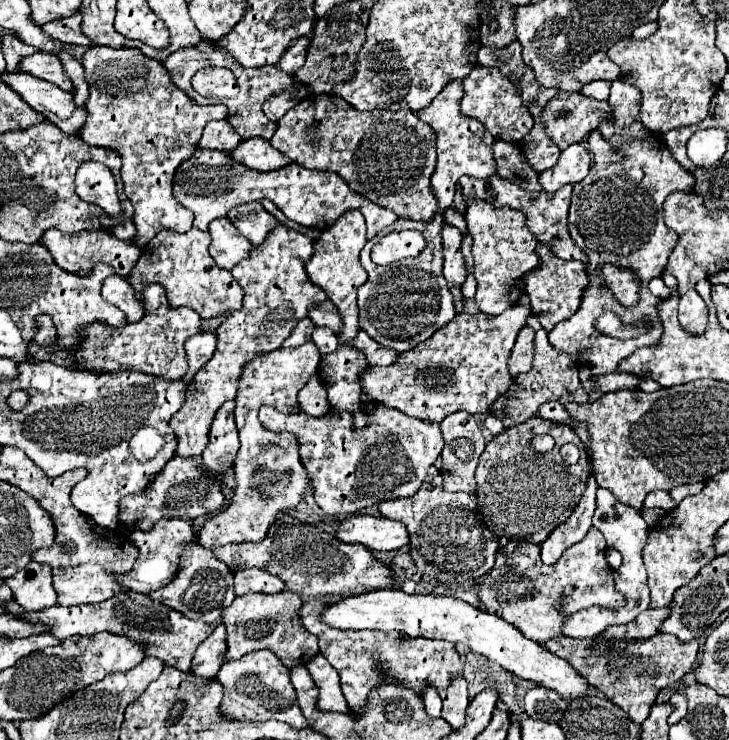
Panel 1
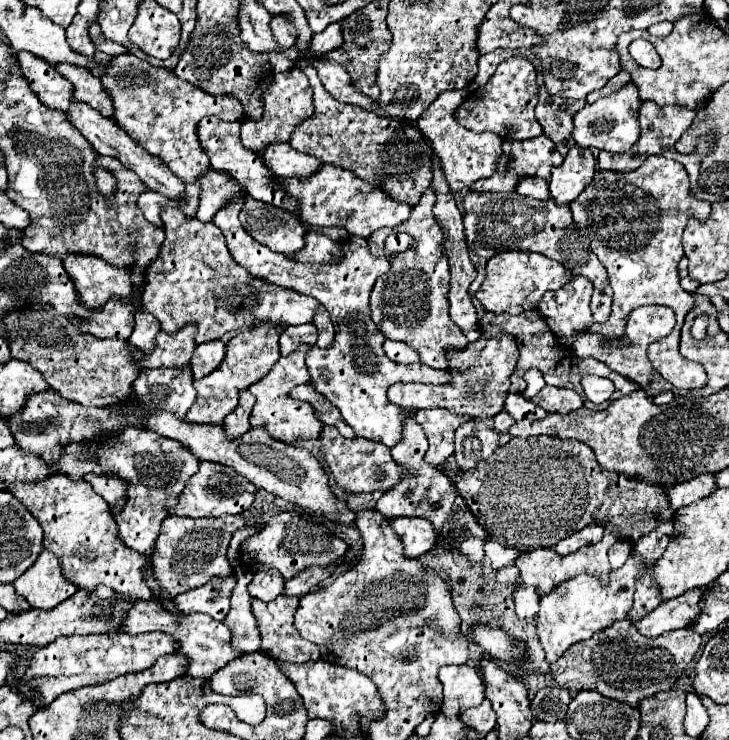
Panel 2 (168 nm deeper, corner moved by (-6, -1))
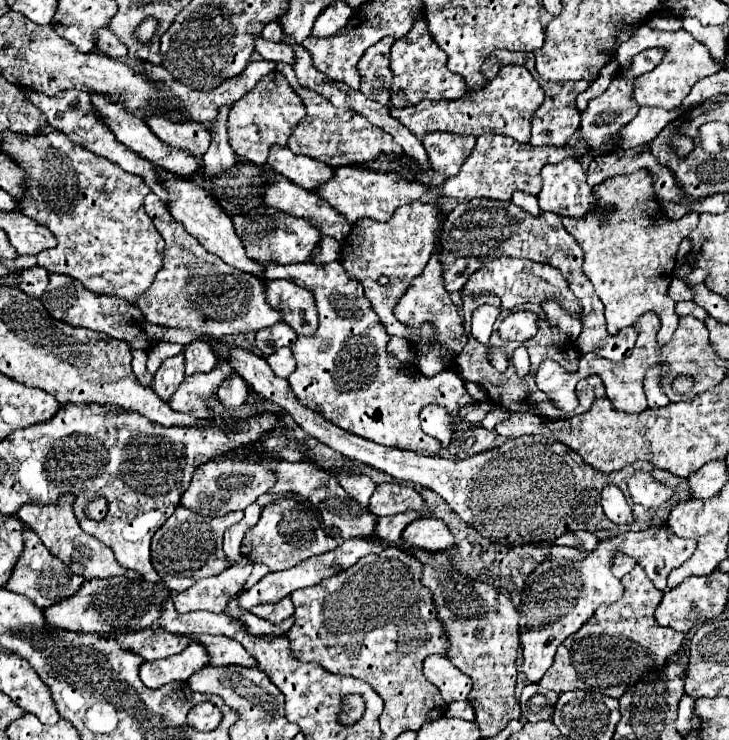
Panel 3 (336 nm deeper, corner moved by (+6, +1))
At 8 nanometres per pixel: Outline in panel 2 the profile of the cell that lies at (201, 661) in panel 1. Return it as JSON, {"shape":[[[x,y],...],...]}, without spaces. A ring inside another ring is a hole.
{"shape":[[[239,564],[234,568],[236,587],[232,591],[232,607],[224,619],[226,627],[232,627],[232,647],[254,653],[260,649],[260,629],[252,615],[252,597],[248,595],[248,583],[254,574]]]}

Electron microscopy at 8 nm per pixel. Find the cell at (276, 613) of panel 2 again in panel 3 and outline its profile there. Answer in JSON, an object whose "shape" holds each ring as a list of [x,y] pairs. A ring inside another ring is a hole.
{"shape":[[[286,597],[286,599],[278,601],[278,603],[256,605],[256,607],[252,607],[250,611],[252,611],[256,617],[260,617],[260,619],[266,619],[266,621],[270,621],[270,623],[274,623],[274,625],[280,625],[282,621],[286,621],[288,617],[292,617],[294,605],[292,605],[290,597]]]}

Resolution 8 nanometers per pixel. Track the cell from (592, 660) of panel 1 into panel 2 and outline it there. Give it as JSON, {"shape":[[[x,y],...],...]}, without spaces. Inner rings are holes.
{"shape":[[[662,523],[658,529],[654,529],[650,535],[644,535],[634,549],[638,551],[638,563],[646,567],[644,575],[636,583],[634,593],[634,609],[628,611],[628,619],[622,619],[620,623],[612,623],[612,627],[598,631],[592,635],[592,639],[574,643],[556,663],[550,665],[550,673],[554,675],[554,681],[564,689],[574,691],[598,691],[604,697],[618,699],[622,703],[628,703],[632,707],[638,707],[642,699],[666,691],[674,685],[674,681],[684,673],[696,651],[700,649],[700,635],[692,629],[680,629],[670,631],[658,637],[644,637],[636,631],[634,623],[642,619],[642,615],[650,613],[658,607],[660,589],[656,587],[652,579],[652,567],[664,553],[668,541],[672,537],[672,523]]]}

